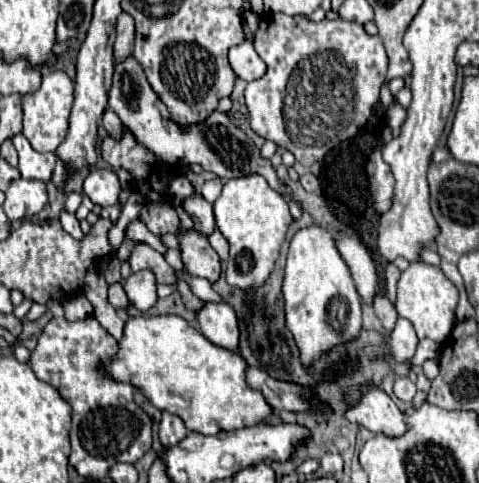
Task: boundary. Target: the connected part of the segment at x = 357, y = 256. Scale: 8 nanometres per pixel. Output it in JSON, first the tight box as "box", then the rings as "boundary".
{"box":[337,233,377,303],"boundary":[[[337,233],[337,249],[343,255],[345,263],[351,269],[353,281],[357,285],[359,295],[371,303],[375,295],[375,285],[377,285],[377,273],[375,273],[375,263],[369,257],[367,249],[359,241],[359,237],[349,237],[345,233]]]}

